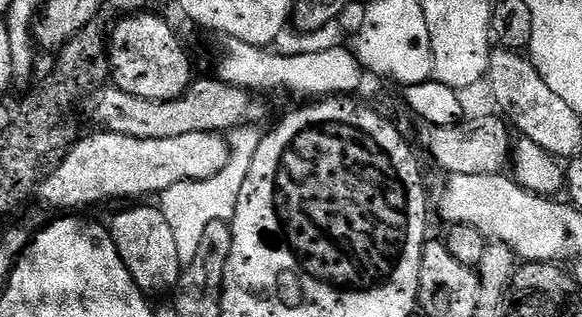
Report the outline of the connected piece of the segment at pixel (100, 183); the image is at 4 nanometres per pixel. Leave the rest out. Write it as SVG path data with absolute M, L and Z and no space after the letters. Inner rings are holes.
M190 132L190 136L174 136L170 140L134 140L134 136L92 133L96 134L81 137L52 174L40 183L38 197L46 205L68 210L64 212L80 212L83 206L96 206L111 198L140 200L143 194L159 196L179 182L218 176L232 159L228 139L220 132Z

